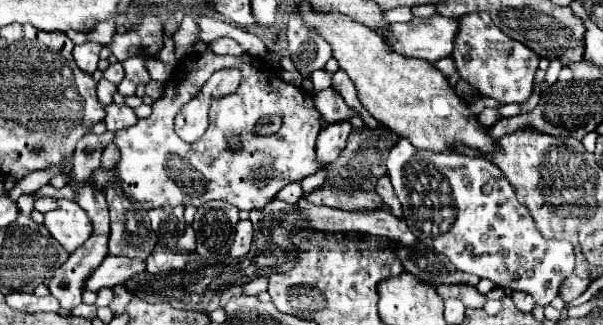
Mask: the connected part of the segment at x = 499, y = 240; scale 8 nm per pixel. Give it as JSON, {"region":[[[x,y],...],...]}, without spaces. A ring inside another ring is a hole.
{"region":[[[399,138],[399,142],[389,150],[387,170],[393,190],[403,206],[403,218],[409,230],[417,236],[419,244],[445,254],[461,272],[487,278],[499,288],[529,292],[535,296],[537,304],[547,306],[557,296],[563,280],[573,274],[573,246],[567,246],[567,242],[561,240],[547,240],[535,228],[527,206],[517,200],[517,190],[493,162],[487,162],[487,158],[473,158],[465,154],[459,154],[459,158],[441,156],[443,154],[417,150],[407,138]]]}

